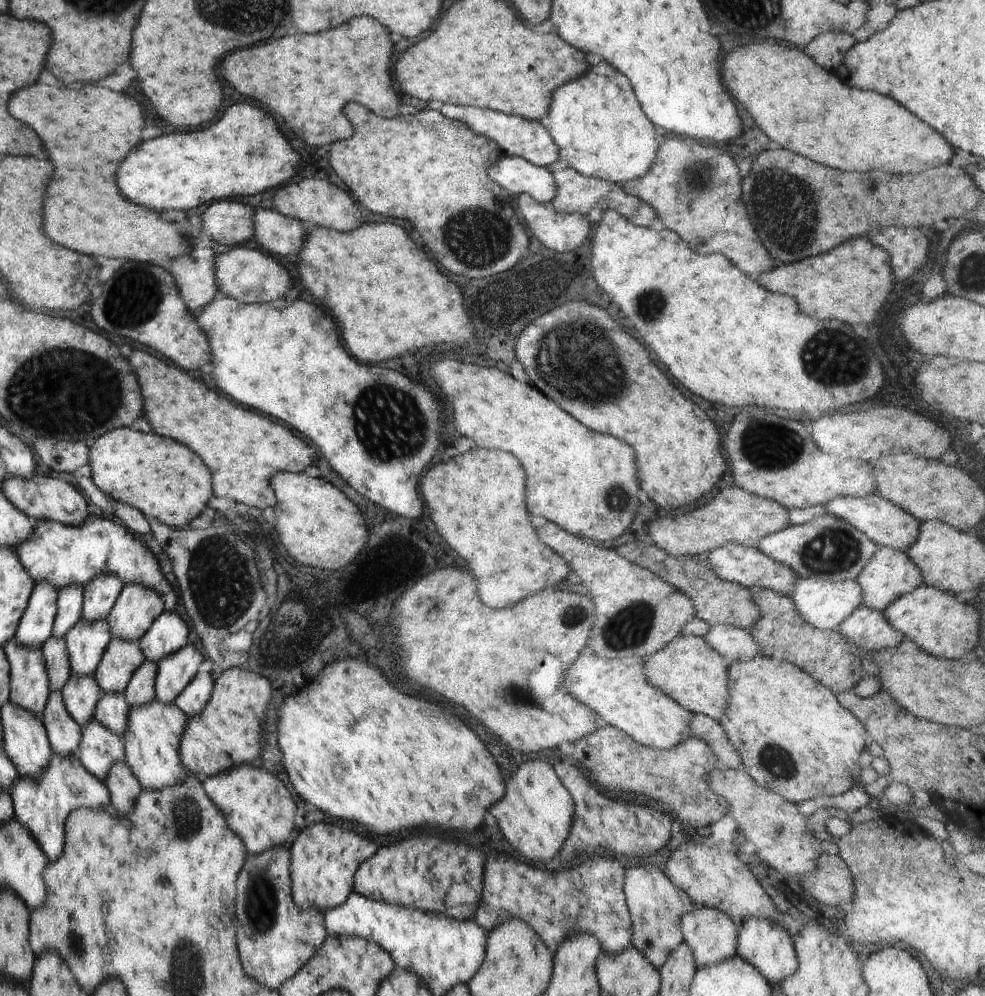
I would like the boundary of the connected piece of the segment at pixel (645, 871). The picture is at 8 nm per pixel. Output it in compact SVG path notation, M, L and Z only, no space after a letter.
M647 861L624 869L624 894L631 914L632 945L654 968L659 969L670 952L682 944L681 917L692 912L695 904L684 890L672 884L664 871Z

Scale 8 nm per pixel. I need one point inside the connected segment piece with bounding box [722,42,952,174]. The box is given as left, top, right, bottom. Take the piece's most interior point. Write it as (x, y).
(793, 101)

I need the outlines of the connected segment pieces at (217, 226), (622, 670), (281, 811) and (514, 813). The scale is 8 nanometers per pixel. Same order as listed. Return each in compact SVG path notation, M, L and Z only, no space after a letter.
M228 200L212 202L202 214L202 228L212 236L212 240L226 246L238 246L254 238L254 212L256 212L256 204L244 206Z
M583 650L568 668L564 688L570 696L592 708L600 719L625 732L631 740L647 747L670 750L693 736L690 720L694 713L647 682L644 662L646 657L642 656L610 660Z
M240 764L216 776L202 778L206 796L226 816L226 824L242 838L248 854L260 854L274 846L284 846L294 836L294 800L290 792L272 773L260 765Z
M542 760L524 762L519 766L514 776L510 776L510 784L506 786L506 796L500 804L494 804L490 812L498 820L498 826L504 838L532 864L550 864L564 842L568 840L572 820L574 820L574 807L572 795L558 778L552 765Z

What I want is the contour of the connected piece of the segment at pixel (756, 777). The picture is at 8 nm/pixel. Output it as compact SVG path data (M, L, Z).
M758 656L754 660L748 660L748 662L733 662L728 665L728 708L726 708L726 716L724 721L720 721L720 725L724 728L726 736L728 736L728 742L732 744L732 748L736 748L740 760L742 760L743 768L750 778L760 784L762 788L768 788L780 796L784 796L784 800L792 802L796 805L804 802L804 800L812 800L812 798L818 798L819 796L838 796L844 794L854 786L858 784L864 784L860 777L860 764L858 762L860 754L864 751L869 741L868 734L864 724L860 722L852 714L852 712L846 712L834 698L834 694L824 688L822 684L818 684L816 680L812 680L807 672L804 672L801 668L798 668L795 664L788 664L788 662L780 662L780 660L770 657Z

